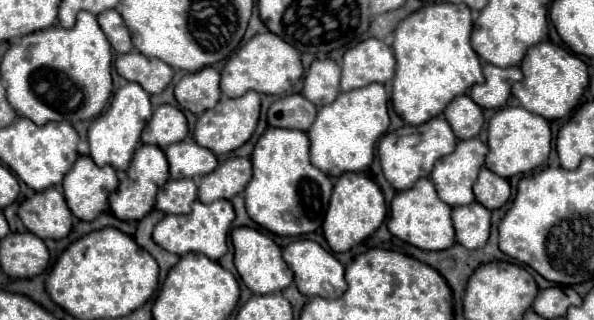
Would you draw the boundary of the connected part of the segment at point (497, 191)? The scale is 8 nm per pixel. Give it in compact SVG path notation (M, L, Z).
M482 168L478 174L478 180L474 182L474 196L482 206L486 206L488 210L494 210L508 202L510 184L506 178L498 178L498 174Z

